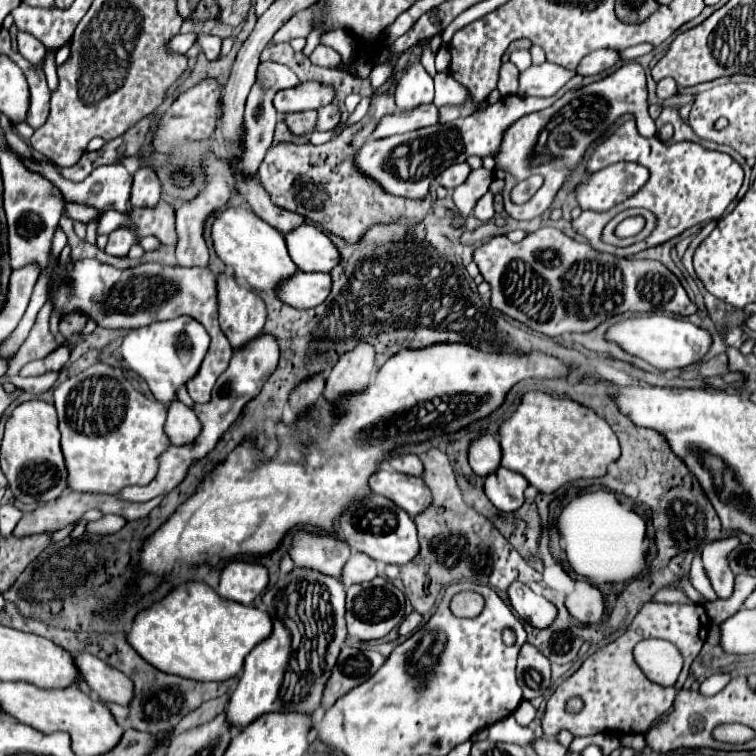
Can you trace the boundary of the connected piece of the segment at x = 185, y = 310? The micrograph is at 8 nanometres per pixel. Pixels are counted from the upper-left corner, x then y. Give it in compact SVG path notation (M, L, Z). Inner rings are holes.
M77 259L73 261L69 277L65 277L59 289L55 289L57 273L59 261L49 277L47 301L53 303L53 309L59 311L61 317L71 313L83 313L89 315L99 327L115 331L133 331L151 325L153 321L169 321L181 315L199 321L207 329L211 345L199 373L195 375L195 381L187 383L187 391L195 403L211 401L211 389L217 377L227 369L233 355L231 345L227 345L227 337L223 337L223 331L219 331L217 323L217 275L213 271L209 271L207 267L179 267L155 261L141 263L131 269L117 269L99 263L97 259Z

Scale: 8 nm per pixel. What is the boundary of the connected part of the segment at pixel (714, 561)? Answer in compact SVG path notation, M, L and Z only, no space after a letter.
M739 537L715 539L703 549L703 565L711 579L711 585L719 599L727 599L733 595L733 573L727 567L727 553L739 545Z

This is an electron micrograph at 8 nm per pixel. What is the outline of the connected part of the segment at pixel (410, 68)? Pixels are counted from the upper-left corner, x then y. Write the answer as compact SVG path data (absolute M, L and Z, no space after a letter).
M419 61L407 65L403 77L395 87L395 99L399 111L433 101L433 77L423 69Z

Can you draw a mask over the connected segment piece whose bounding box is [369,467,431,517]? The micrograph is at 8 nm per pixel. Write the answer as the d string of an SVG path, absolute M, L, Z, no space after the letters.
M379 467L369 477L369 487L373 493L389 497L411 517L427 509L427 505L431 503L431 491L427 489L427 485L423 485L421 477L411 477L387 467Z

